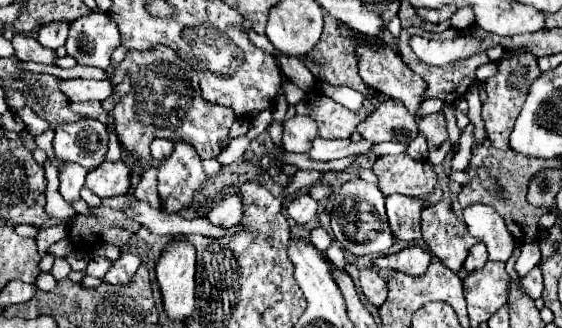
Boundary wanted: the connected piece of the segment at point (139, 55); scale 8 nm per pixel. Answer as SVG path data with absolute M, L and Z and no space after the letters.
M156 46L146 52L130 50L124 62L116 68L110 82L122 82L126 72L130 72L132 90L122 98L120 104L116 104L112 114L120 144L126 154L140 166L140 170L150 166L150 144L154 138L186 142L196 148L200 158L218 158L222 144L228 140L228 132L236 120L236 114L232 108L212 104L202 98L196 72L186 62L182 62L174 50L166 46Z

